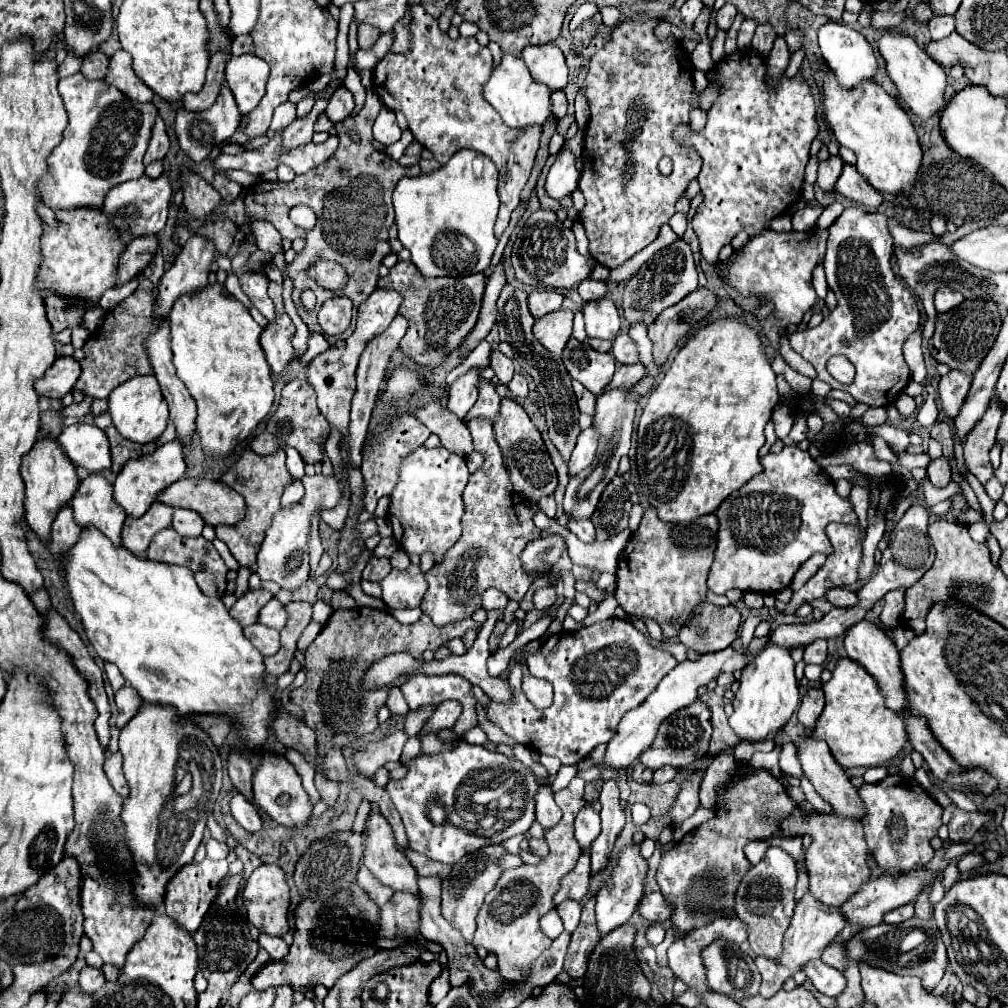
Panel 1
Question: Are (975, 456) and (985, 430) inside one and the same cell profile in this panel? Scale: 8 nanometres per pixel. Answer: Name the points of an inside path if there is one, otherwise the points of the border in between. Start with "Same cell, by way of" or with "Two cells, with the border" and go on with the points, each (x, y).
Same cell, by way of (978, 442)

